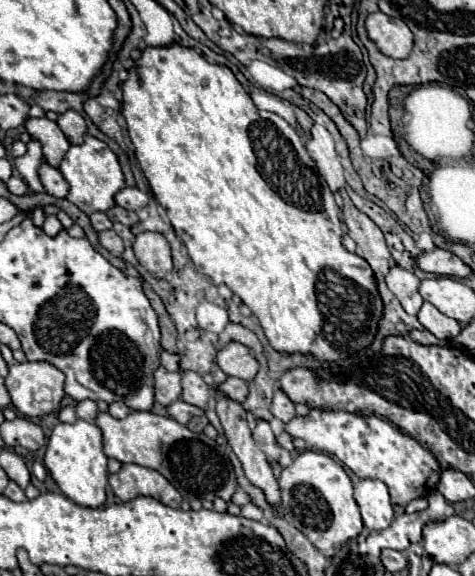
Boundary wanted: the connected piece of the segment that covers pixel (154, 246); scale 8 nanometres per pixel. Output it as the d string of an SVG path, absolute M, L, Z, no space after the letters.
M142 232L134 240L134 254L138 262L154 276L164 278L172 270L170 244L158 232Z

